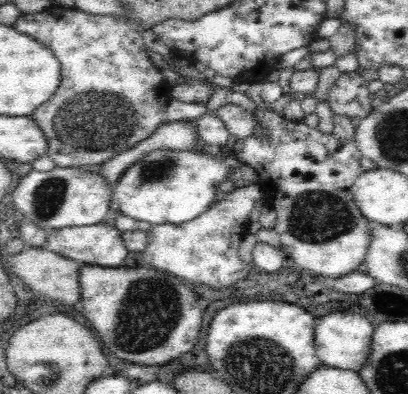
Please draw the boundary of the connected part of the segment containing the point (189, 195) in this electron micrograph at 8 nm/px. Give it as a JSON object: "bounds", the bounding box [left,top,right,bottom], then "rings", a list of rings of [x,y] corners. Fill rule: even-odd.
{"bounds":[114,135,247,225],"rings":[[[231,135],[225,146],[218,149],[153,149],[139,161],[129,165],[117,177],[114,197],[120,203],[120,213],[152,225],[180,225],[193,221],[216,201],[219,185],[237,178],[247,165],[234,153],[235,139]]]}

